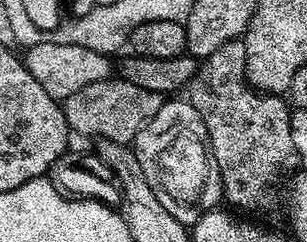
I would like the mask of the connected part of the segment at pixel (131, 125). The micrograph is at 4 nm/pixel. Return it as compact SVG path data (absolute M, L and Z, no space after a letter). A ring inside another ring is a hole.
M112 77L89 85L69 98L62 100L61 106L67 117L67 126L79 135L96 135L96 140L109 143L130 144L157 117L163 108L164 96L143 89L125 77Z

